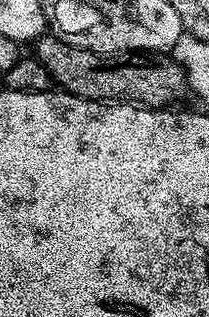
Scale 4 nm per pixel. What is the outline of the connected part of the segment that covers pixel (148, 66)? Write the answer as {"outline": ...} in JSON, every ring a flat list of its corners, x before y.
{"outline":[[58,36,38,39,33,49,40,67,60,91,85,100,161,110,174,107,178,103,175,101,189,90,187,74,171,56,148,56,143,52,95,54,79,46,70,46]]}

